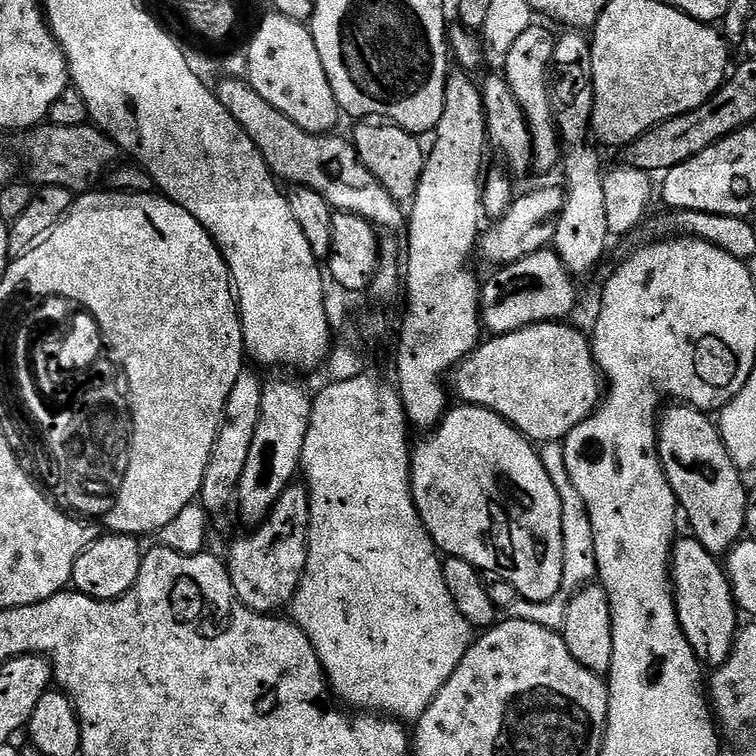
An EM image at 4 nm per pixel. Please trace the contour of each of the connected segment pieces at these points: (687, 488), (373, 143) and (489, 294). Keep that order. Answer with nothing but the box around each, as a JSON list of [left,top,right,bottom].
[[656,402,748,557],[350,122,426,202],[480,250,577,336]]

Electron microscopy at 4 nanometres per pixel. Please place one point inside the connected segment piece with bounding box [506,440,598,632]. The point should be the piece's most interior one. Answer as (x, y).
(579, 563)

